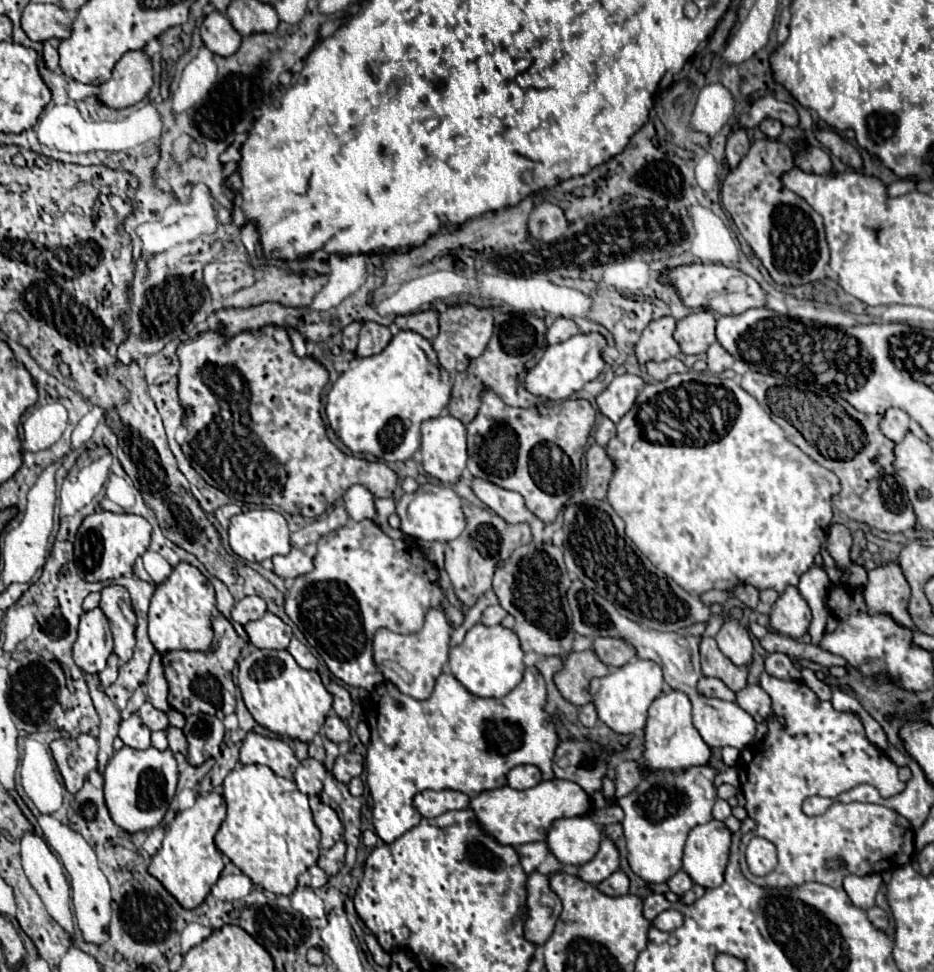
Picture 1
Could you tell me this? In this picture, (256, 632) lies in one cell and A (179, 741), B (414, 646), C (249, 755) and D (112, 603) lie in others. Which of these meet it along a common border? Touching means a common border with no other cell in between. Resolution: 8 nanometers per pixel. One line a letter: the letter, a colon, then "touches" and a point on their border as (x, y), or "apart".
A: apart
B: apart
C: apart
D: apart

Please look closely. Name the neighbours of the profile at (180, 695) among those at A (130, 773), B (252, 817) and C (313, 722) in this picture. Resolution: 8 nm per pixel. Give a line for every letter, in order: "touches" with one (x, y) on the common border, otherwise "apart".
A: apart
B: apart
C: touches (234, 676)

